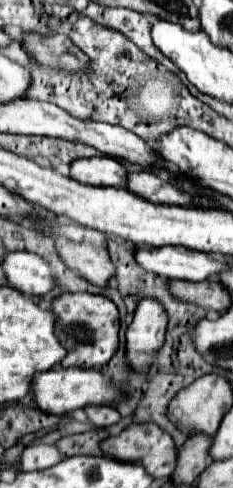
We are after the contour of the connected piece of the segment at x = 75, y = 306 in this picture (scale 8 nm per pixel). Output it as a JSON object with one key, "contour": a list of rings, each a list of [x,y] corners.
{"contour":[[[63,293],[51,303],[57,313],[57,337],[65,345],[69,357],[61,361],[63,367],[103,367],[117,353],[119,347],[119,311],[115,303],[103,295],[91,293]]]}

